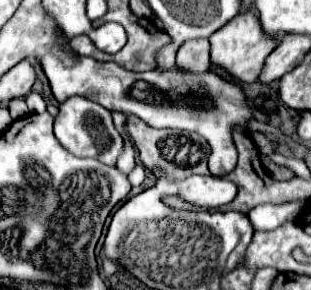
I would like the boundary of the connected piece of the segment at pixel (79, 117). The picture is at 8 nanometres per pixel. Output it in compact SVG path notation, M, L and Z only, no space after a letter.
M73 96L59 106L59 114L55 118L55 136L67 150L71 150L71 154L89 156L105 164L115 164L123 148L123 140L113 126L111 112L81 96Z

